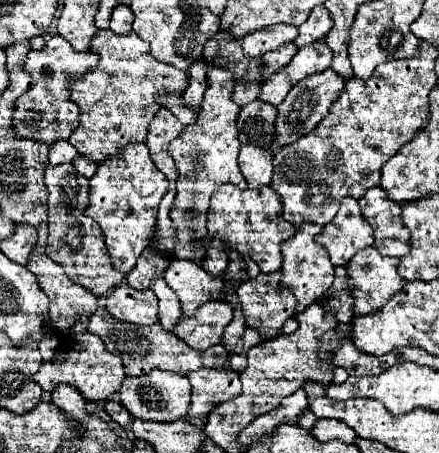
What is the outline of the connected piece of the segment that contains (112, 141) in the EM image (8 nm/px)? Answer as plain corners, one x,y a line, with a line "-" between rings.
98,29
88,51
96,53
100,61
80,79
70,81
70,99
80,107
80,121
68,141
82,155
100,163
112,153
118,153
128,139
144,143
148,123
160,109
154,99
154,91
182,91
186,89
188,77
186,71
172,69
172,65
156,61
148,51
148,43
134,31
116,35
110,29

